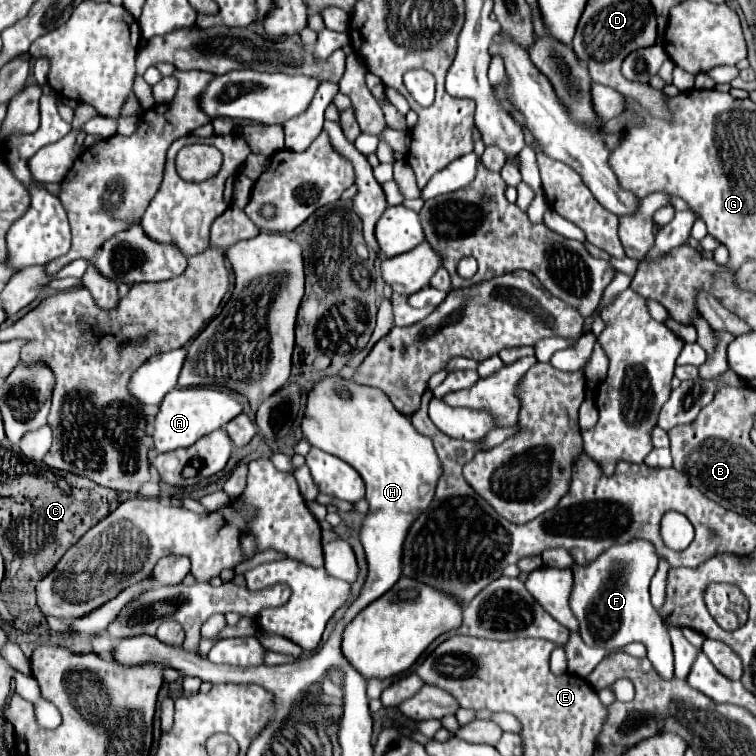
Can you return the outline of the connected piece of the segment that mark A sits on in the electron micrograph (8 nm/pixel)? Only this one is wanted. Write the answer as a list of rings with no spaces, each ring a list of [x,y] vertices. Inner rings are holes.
[[[174,388],[164,396],[160,410],[154,420],[154,450],[156,452],[172,452],[178,448],[188,448],[198,442],[202,436],[224,428],[232,418],[242,412],[242,404],[220,388]]]

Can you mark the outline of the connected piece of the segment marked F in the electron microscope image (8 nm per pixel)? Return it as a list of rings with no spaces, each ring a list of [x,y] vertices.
[[[642,538],[616,544],[586,566],[572,564],[574,586],[570,592],[570,610],[580,622],[580,636],[586,646],[614,650],[630,642],[642,642],[647,648],[648,660],[654,662],[654,670],[658,670],[662,678],[672,678],[674,658],[670,636],[648,594],[656,566],[658,554],[654,552],[654,546]]]

